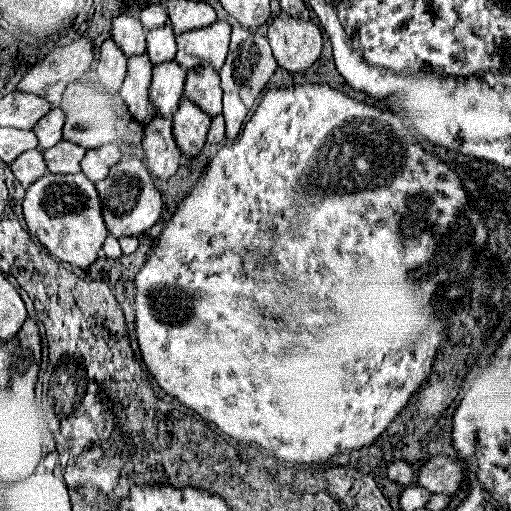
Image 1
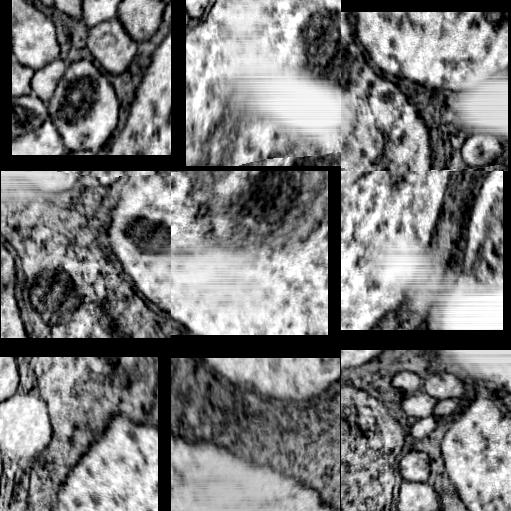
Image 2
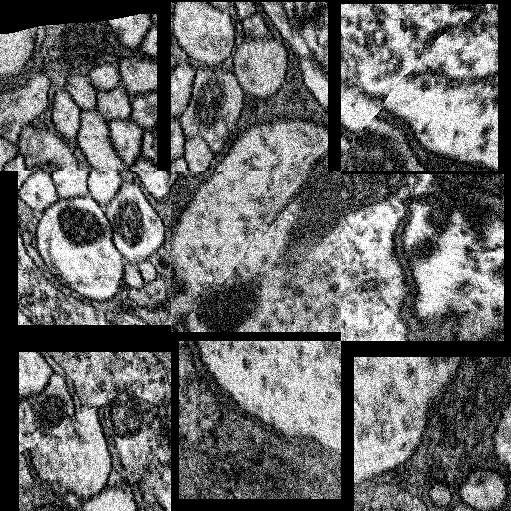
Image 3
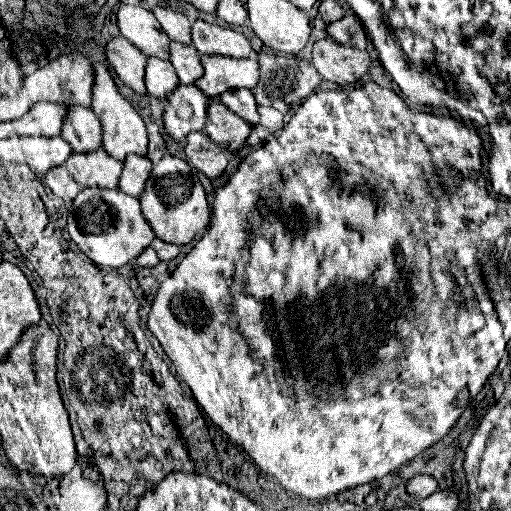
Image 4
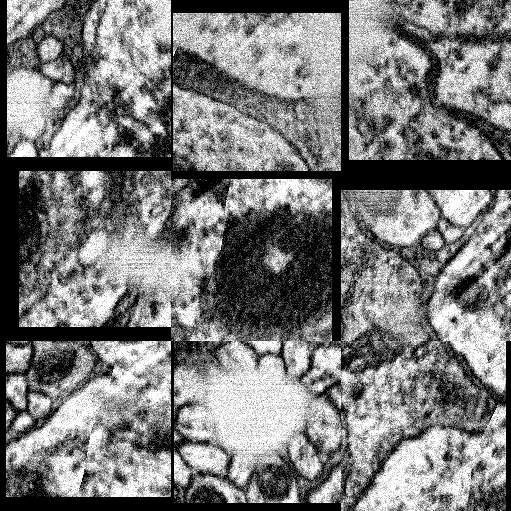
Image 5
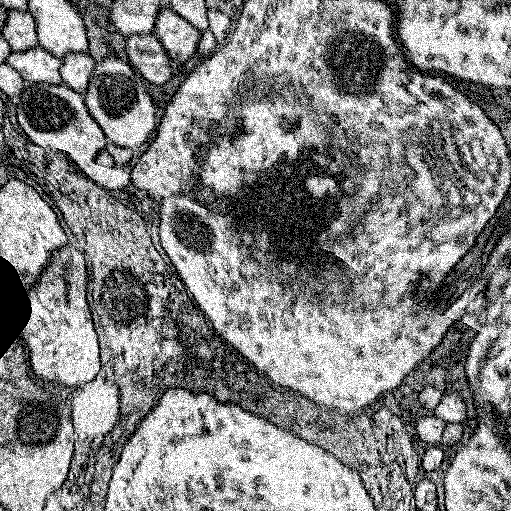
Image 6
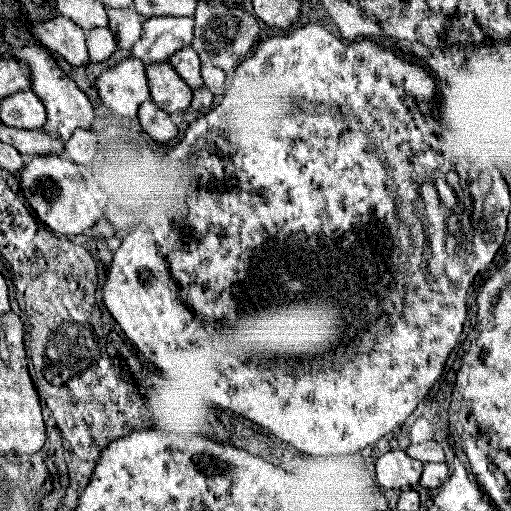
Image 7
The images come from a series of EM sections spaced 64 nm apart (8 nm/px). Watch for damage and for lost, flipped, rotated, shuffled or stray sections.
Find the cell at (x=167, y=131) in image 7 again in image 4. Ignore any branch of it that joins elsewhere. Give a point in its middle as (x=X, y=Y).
(x=202, y=151)

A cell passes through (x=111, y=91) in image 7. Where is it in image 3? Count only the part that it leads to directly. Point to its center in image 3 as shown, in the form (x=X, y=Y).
(x=125, y=135)

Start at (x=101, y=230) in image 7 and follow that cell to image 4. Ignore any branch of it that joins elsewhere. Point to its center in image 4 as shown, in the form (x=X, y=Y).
(x=148, y=259)

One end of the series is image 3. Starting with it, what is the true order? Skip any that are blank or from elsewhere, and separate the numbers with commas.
3, 1, 2, 6, 4, 5, 7

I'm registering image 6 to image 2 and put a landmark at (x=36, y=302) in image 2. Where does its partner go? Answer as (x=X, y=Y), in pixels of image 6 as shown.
(x=110, y=306)

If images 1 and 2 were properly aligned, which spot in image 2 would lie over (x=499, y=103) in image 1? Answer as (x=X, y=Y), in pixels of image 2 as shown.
(x=443, y=28)

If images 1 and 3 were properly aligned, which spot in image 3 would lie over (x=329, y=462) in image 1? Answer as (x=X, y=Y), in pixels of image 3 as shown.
(x=384, y=487)

